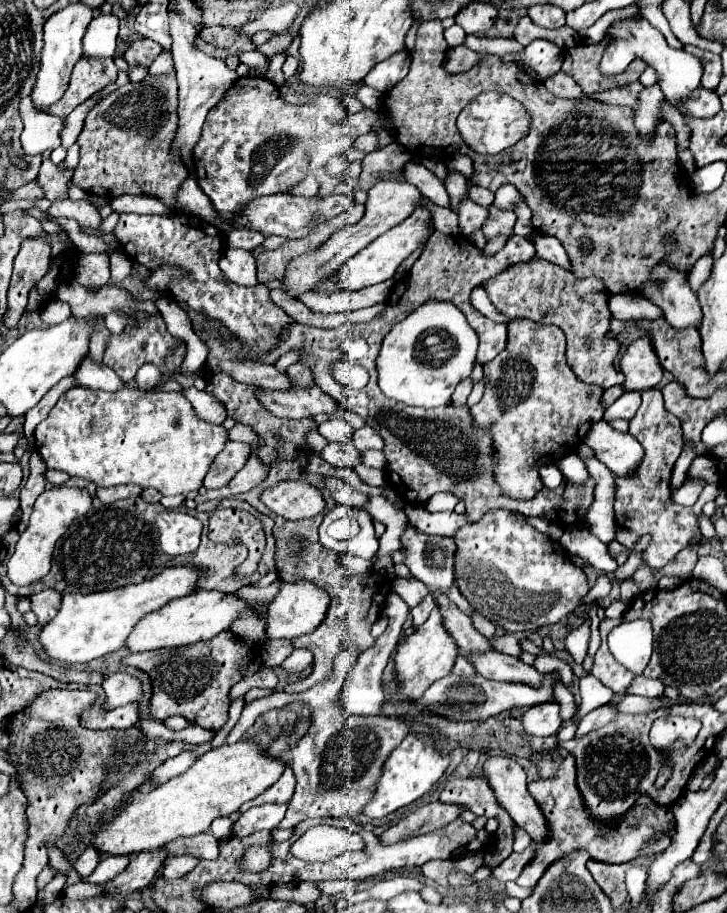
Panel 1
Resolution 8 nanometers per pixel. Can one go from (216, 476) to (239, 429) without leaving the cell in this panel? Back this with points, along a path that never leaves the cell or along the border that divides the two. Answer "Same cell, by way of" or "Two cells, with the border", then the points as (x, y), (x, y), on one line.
Two cells, with the border (228, 441), (246, 443), (246, 445), (250, 445), (250, 447)

